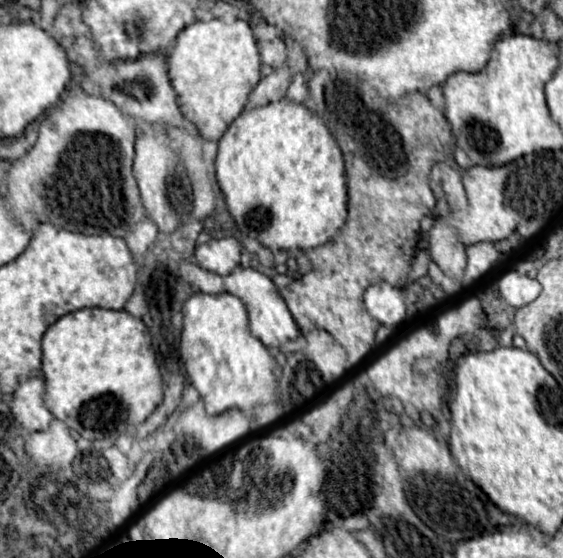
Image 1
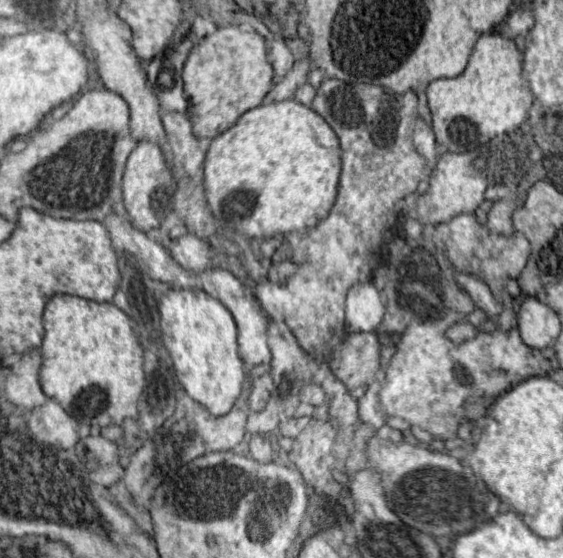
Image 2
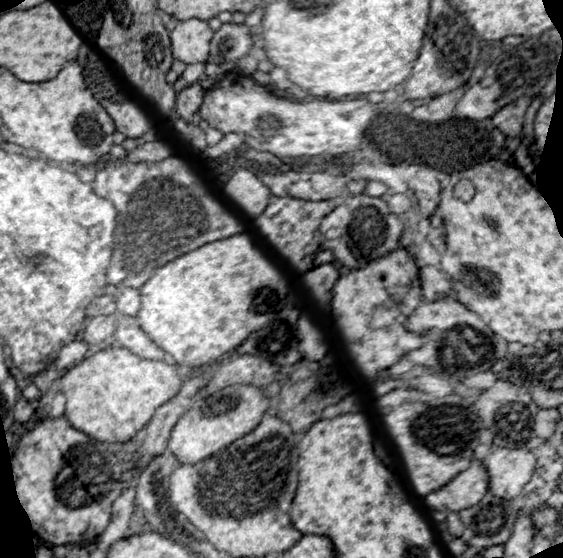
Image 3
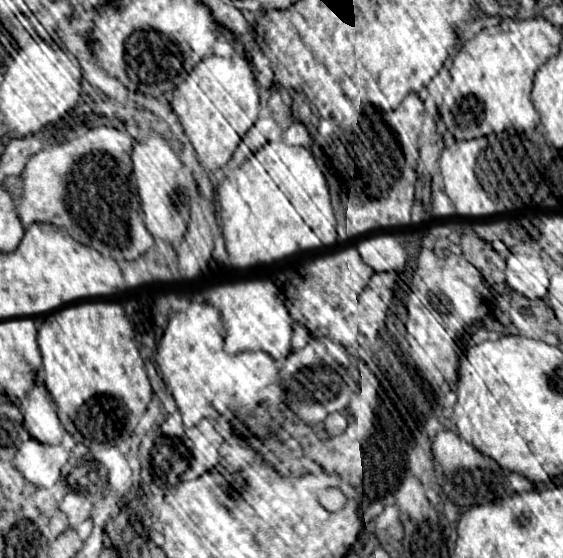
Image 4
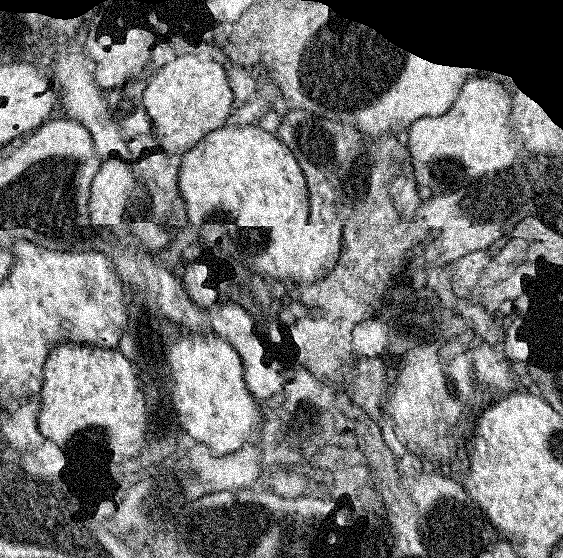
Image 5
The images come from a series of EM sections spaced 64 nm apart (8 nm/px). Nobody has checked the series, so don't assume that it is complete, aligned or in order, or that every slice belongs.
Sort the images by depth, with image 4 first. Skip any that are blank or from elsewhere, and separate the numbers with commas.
4, 3, 1, 5, 2

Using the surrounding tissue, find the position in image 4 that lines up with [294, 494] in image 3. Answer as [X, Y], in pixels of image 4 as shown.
[65, 234]

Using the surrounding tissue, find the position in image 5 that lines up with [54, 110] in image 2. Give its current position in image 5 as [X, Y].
[14, 139]

